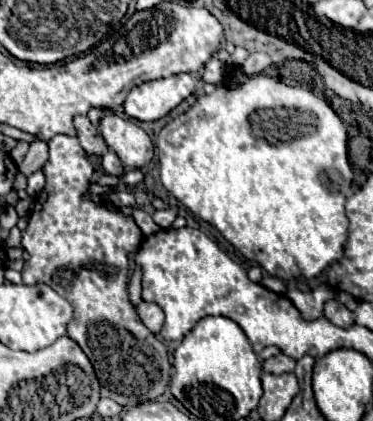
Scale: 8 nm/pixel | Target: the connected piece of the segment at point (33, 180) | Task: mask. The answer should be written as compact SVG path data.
M37 171L37 173L29 175L29 185L27 185L27 193L29 195L37 195L43 187L45 187L45 175L43 175L43 171Z

